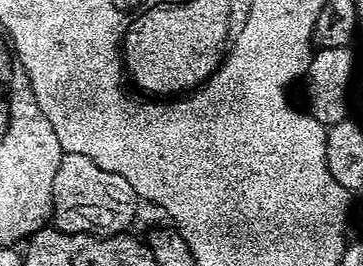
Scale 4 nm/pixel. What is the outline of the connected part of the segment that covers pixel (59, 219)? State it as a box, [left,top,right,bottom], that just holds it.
[51,154,137,236]

